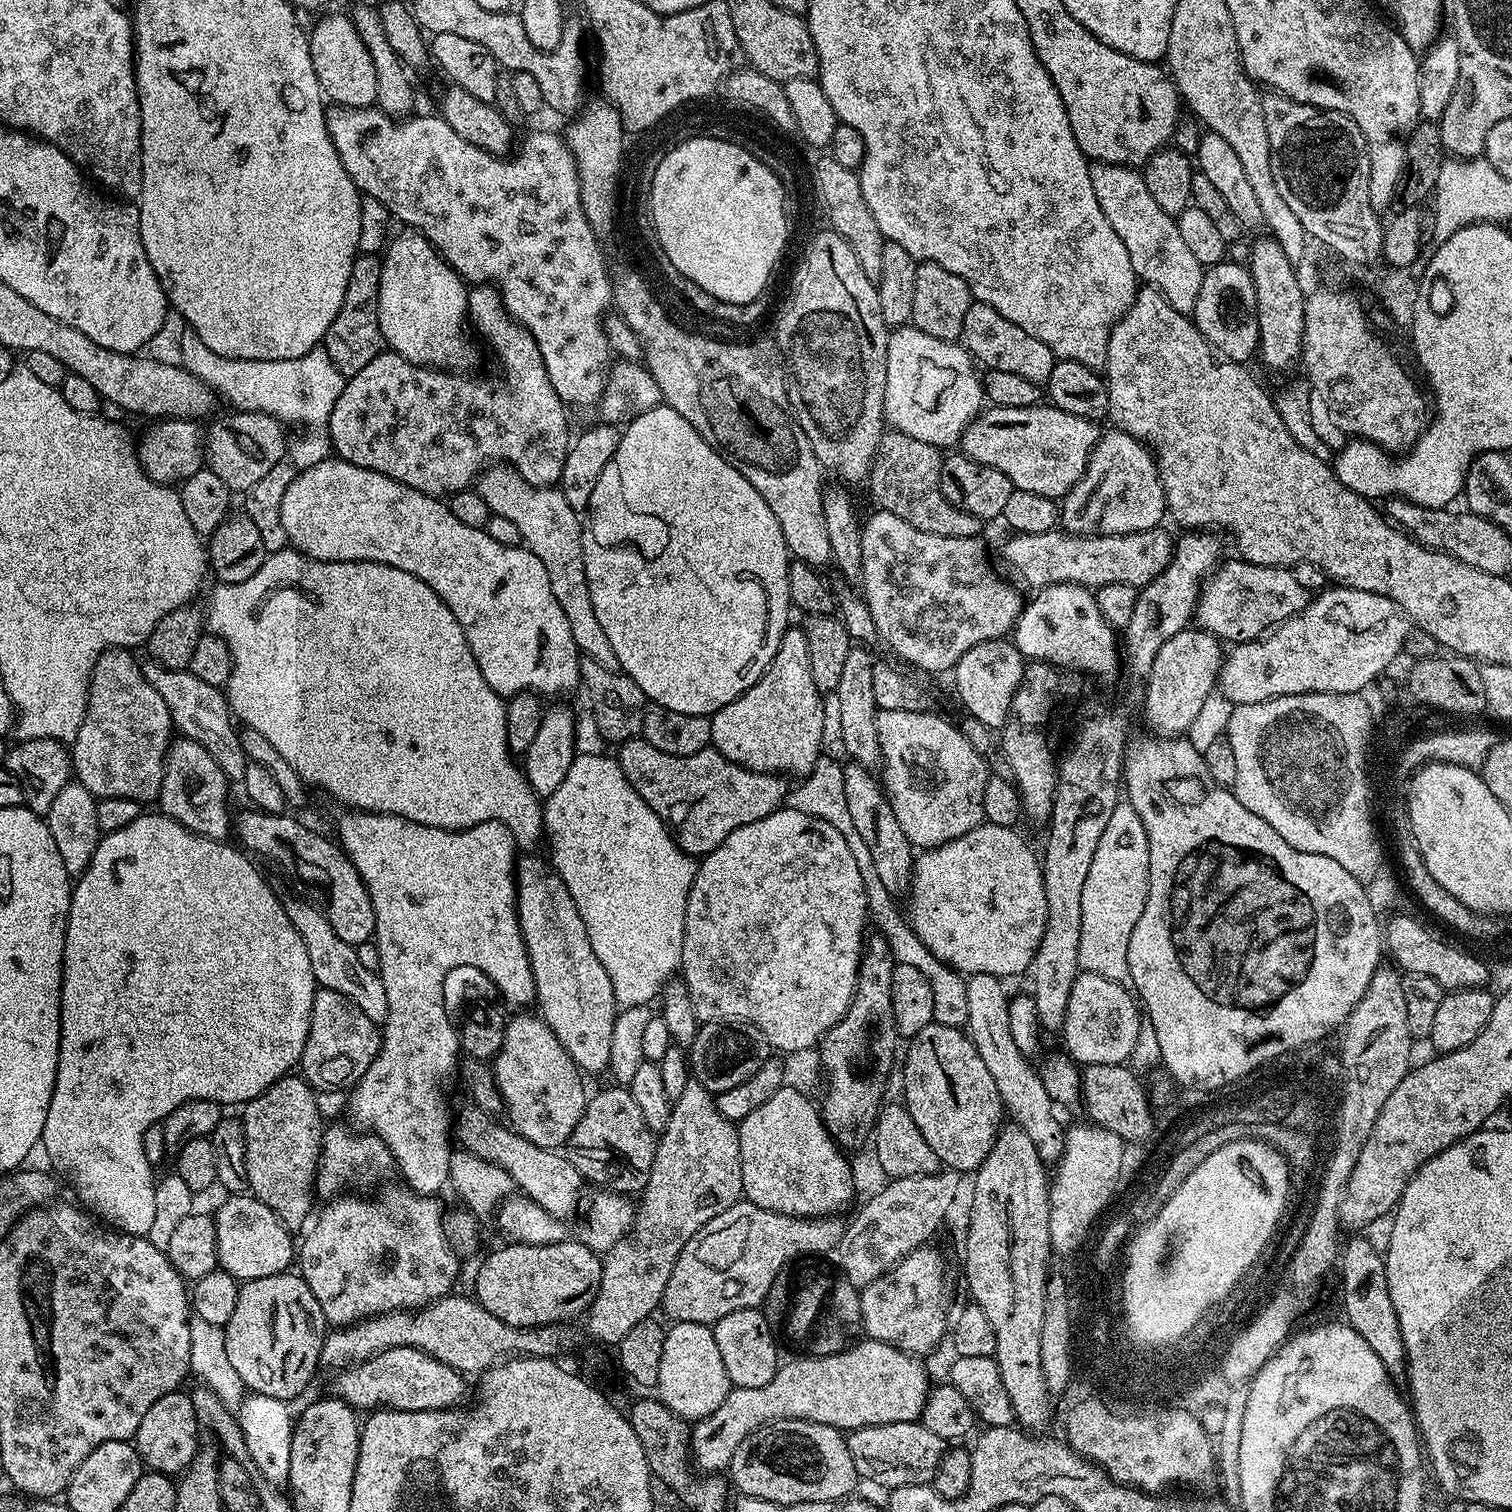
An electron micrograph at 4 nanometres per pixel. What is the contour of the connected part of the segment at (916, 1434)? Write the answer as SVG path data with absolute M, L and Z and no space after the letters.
M914 1420L854 1428L847 1433L846 1439L857 1477L861 1481L881 1484L884 1490L915 1484L931 1485L946 1451L946 1442L938 1438L938 1434L926 1430L926 1426Z

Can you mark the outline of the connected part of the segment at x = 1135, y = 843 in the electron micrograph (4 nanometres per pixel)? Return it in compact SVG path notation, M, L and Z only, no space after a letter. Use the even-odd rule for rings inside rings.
M1127 802L1114 806L1102 838L1098 838L1098 850L1094 850L1094 862L1086 873L1086 886L1082 886L1082 930L1078 938L1078 962L1083 971L1110 978L1110 982L1131 985L1128 947L1130 934L1142 918L1146 906L1148 879L1150 878L1150 850L1146 838L1146 826L1138 818L1138 810Z

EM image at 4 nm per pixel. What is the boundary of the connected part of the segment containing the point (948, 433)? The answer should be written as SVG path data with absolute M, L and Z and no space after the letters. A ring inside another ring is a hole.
M896 326L889 331L886 346L886 394L884 418L889 429L918 438L918 442L930 442L941 450L957 447L970 422L980 415L986 404L984 382L978 365L963 343L930 338L915 326Z

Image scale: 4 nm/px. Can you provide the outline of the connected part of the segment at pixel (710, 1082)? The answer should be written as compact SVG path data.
M713 1020L699 1027L692 1040L692 1049L689 1047L686 1055L691 1079L697 1080L708 1092L734 1090L734 1086L746 1082L746 1078L769 1059L768 1042L753 1024L745 1024L743 1020Z

